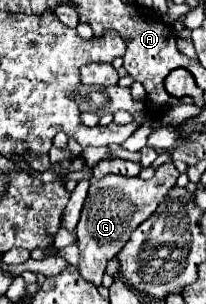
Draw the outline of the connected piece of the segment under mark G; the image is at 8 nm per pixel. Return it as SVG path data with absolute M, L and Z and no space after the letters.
M165 162L155 170L155 176L151 180L141 180L139 176L115 176L109 174L101 180L91 180L91 188L85 200L85 206L81 210L81 220L75 228L77 234L77 246L81 250L81 260L79 260L79 274L101 286L103 274L105 274L105 264L127 244L131 232L145 222L155 208L167 198L167 192L175 186L179 176L179 170L175 168L173 162Z

